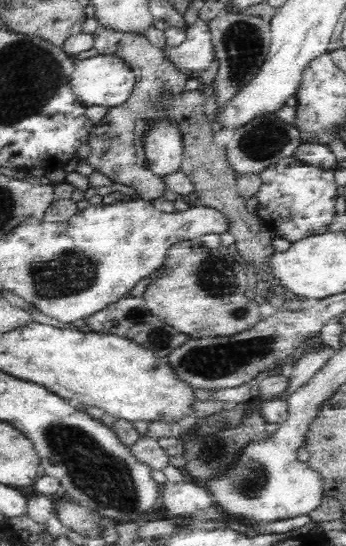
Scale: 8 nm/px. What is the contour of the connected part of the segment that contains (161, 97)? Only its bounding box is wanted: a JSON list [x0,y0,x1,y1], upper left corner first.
[87,23,194,205]

